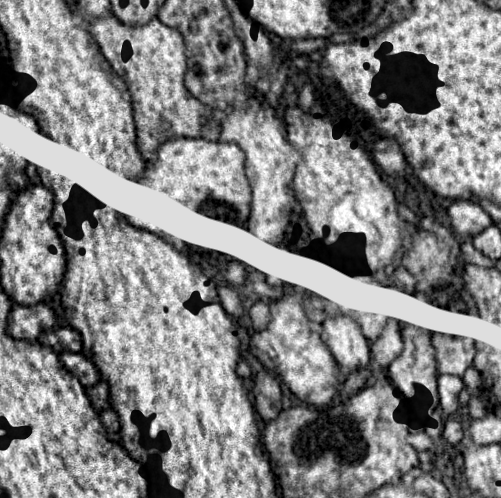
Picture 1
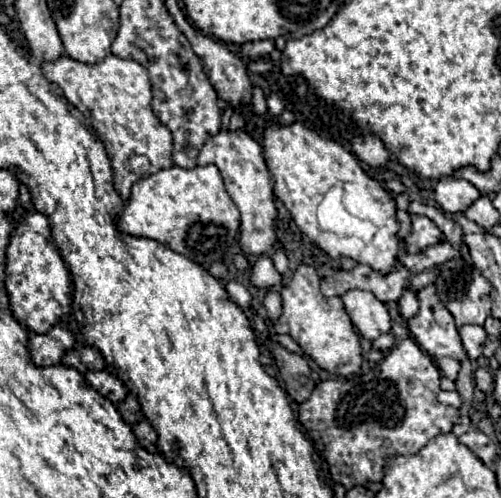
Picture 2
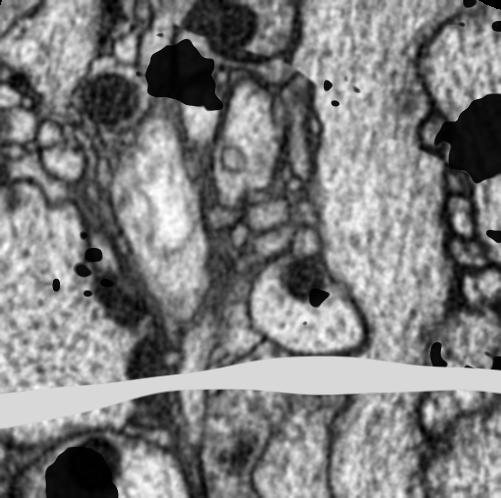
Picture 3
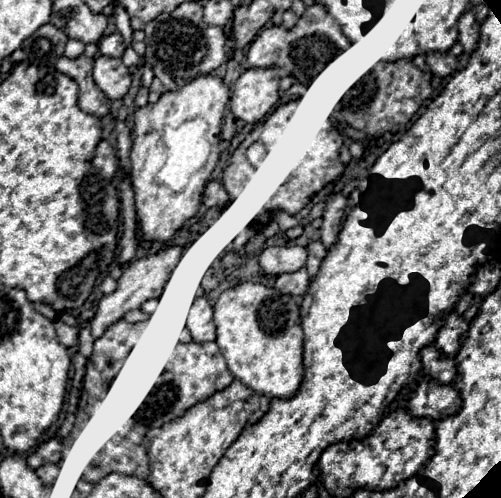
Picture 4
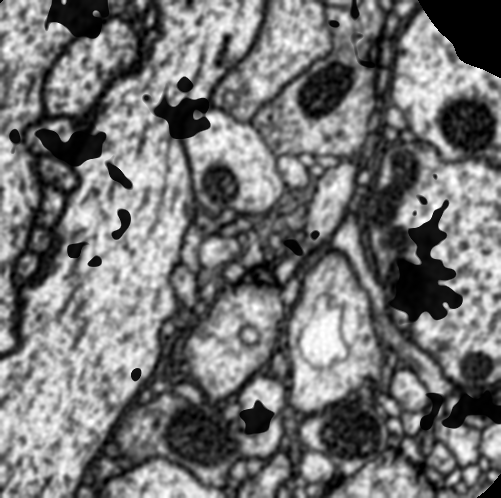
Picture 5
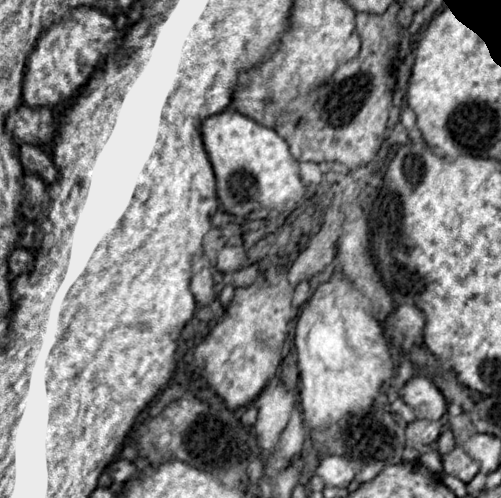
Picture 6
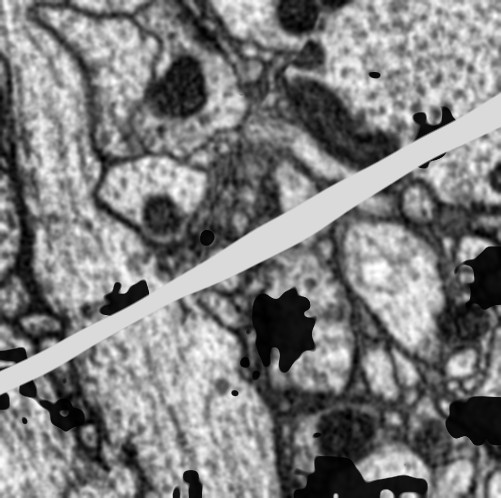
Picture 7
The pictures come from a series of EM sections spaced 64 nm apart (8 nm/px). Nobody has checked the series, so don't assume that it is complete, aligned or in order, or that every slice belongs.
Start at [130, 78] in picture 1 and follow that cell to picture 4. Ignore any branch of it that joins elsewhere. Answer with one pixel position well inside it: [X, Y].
[184, 453]

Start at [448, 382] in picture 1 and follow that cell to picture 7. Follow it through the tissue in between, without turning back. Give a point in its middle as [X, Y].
[463, 364]

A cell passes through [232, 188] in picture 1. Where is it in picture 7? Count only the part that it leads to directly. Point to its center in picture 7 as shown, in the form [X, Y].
[160, 195]

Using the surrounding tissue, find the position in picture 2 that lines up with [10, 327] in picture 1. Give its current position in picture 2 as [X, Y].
[32, 356]

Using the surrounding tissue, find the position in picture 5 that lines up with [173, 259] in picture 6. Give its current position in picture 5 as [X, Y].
[151, 253]

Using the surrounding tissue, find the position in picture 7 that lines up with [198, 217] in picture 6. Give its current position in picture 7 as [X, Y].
[156, 276]

